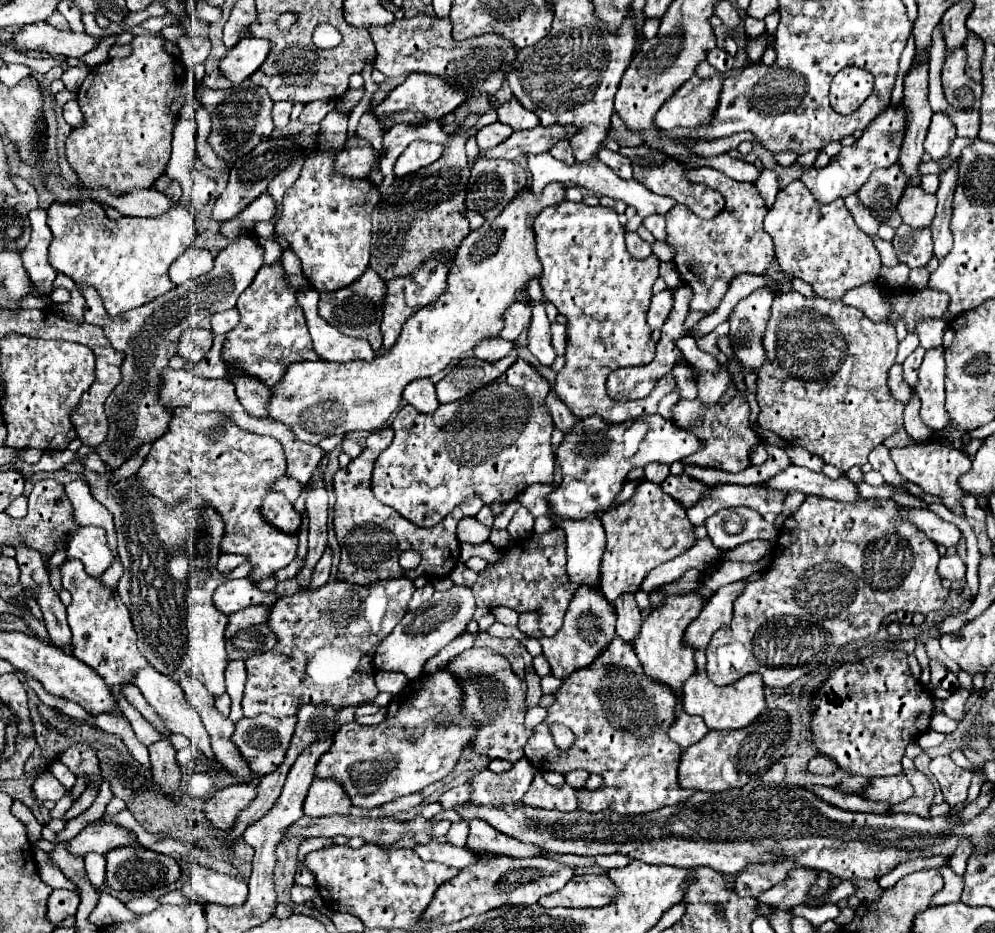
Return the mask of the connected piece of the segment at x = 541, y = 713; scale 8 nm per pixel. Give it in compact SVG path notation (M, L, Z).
M541 706L529 708L527 714L525 714L525 726L527 728L535 728L541 720L545 720L545 716L547 716L547 710L545 708L541 708Z

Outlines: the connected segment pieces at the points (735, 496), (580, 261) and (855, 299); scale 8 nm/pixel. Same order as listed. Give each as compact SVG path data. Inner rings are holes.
M713 484L707 486L705 496L687 510L687 518L695 526L703 526L703 522L715 512L731 506L747 506L757 510L761 516L773 512L779 514L783 510L785 492L777 492L775 488L761 488L761 484L753 486L737 486L737 484Z
M563 200L557 206L547 206L535 218L535 238L537 238L537 256L543 264L541 288L545 298L567 318L567 350L565 368L557 374L553 390L565 402L565 406L577 416L587 418L591 414L603 416L607 422L625 422L635 420L645 414L655 414L659 400L675 388L673 376L663 376L657 380L653 392L639 402L615 402L605 392L605 380L613 368L619 366L641 366L649 364L655 356L655 344L651 340L651 328L647 324L647 310L651 300L651 286L655 284L659 272L659 258L651 254L645 260L635 260L625 248L625 228L619 222L619 216L613 208L605 206L587 206L583 202Z
M879 282L861 284L861 288L851 288L841 298L841 302L859 308L873 322L889 320L889 300L885 300L885 288Z

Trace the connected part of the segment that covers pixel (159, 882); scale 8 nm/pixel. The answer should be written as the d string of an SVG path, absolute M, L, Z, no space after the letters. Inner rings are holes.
M125 846L125 848L117 848L111 850L107 856L107 884L113 890L129 890L129 892L149 892L167 884L177 882L179 878L179 864L175 858L165 856L165 854L157 854L153 850L147 848L139 848L139 846Z

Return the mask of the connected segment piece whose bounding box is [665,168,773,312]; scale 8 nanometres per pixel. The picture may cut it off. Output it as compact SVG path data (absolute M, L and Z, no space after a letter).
M691 168L685 172L687 180L707 184L725 198L725 208L713 220L701 220L693 216L689 208L675 206L669 210L667 220L667 244L675 250L675 266L681 274L681 282L693 288L691 310L713 312L725 296L731 280L739 274L765 274L773 260L773 240L763 228L767 206L753 182L737 182L713 168Z

